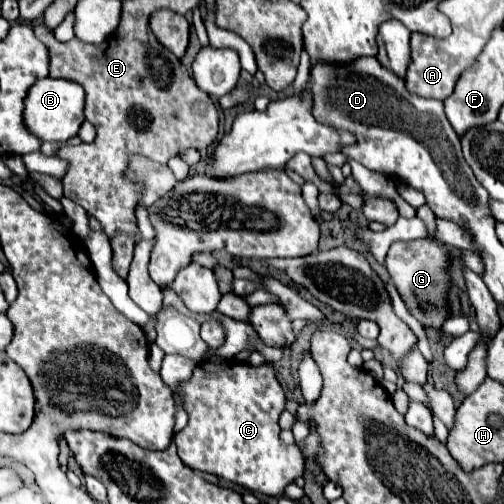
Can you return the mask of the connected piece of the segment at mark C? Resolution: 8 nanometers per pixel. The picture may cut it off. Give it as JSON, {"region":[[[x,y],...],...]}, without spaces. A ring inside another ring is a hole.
{"region":[[[202,361],[184,383],[182,393],[190,421],[174,443],[178,457],[188,467],[264,495],[282,495],[284,487],[302,475],[300,449],[280,441],[278,417],[286,397],[272,365],[254,367],[238,361],[208,365]],[[196,451],[200,451],[200,461],[196,461]]]}

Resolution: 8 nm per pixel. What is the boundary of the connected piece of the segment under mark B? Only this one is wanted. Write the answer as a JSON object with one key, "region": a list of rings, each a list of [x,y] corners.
{"region":[[[38,79],[24,99],[24,121],[32,135],[40,141],[66,141],[74,137],[84,123],[84,89],[68,79]]]}

